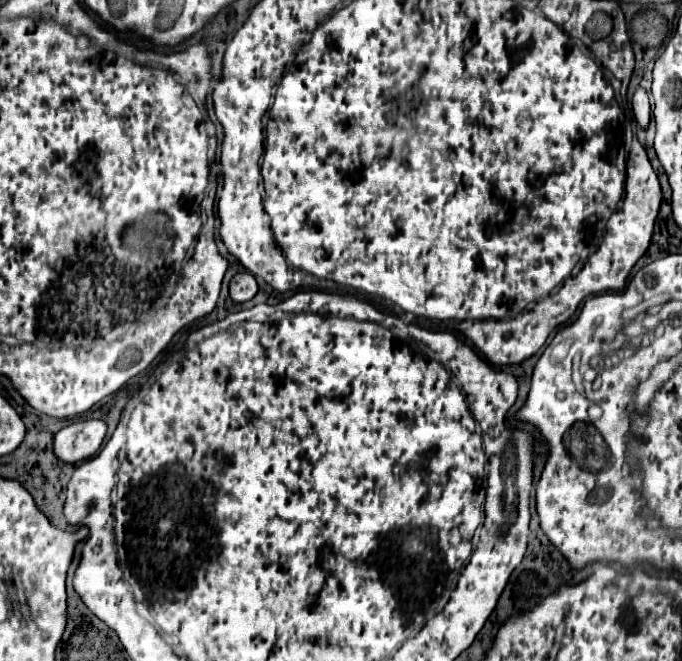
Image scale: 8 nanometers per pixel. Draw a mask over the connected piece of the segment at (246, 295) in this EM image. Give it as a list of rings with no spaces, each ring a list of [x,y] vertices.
[[[235,274],[229,284],[229,294],[233,302],[247,302],[257,294],[257,282],[251,274]]]

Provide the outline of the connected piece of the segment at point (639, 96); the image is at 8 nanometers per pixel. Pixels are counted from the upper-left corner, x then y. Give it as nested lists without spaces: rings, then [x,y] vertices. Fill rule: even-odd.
[[[641,86],[637,88],[633,96],[633,112],[641,128],[647,128],[649,126],[649,98],[647,98],[647,90]]]

